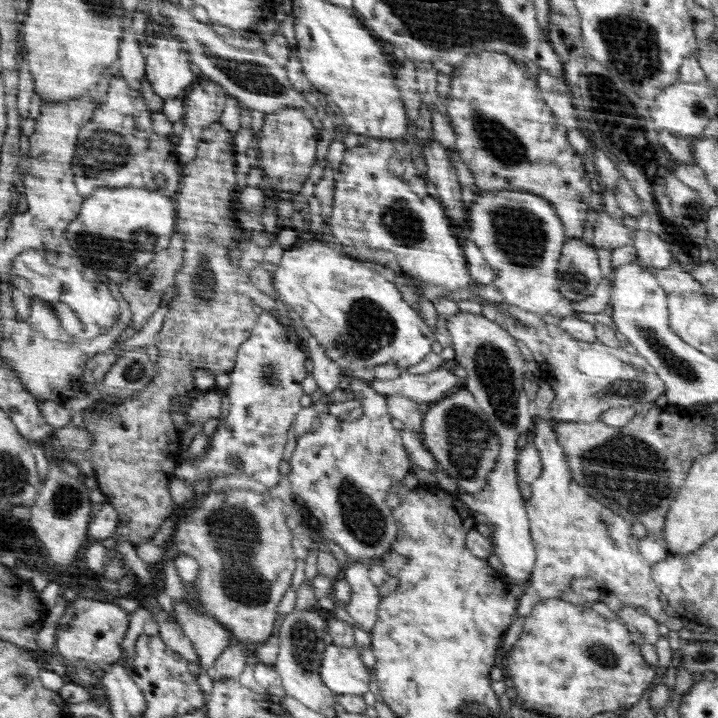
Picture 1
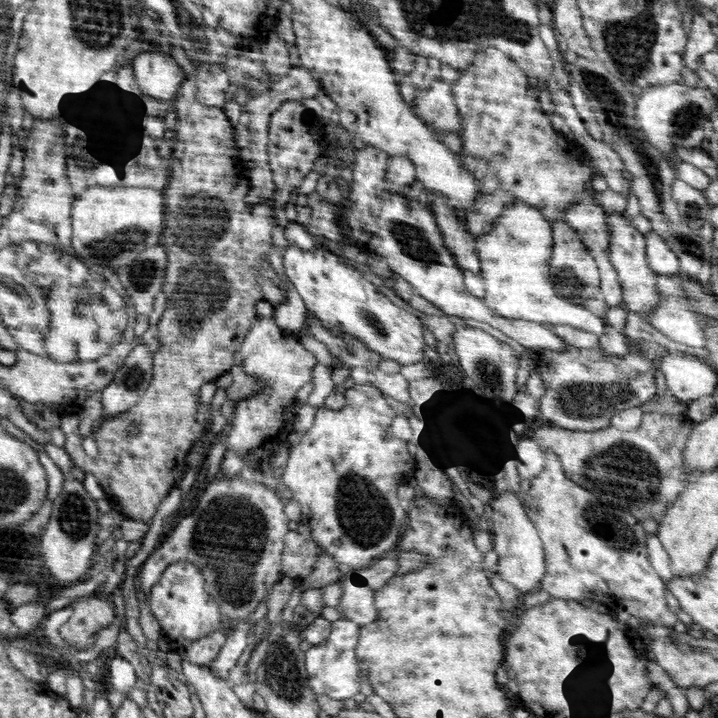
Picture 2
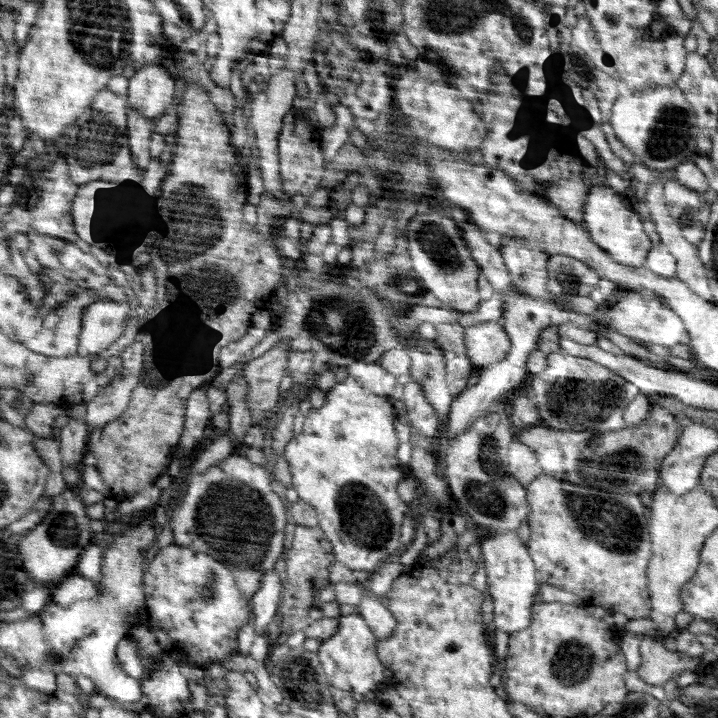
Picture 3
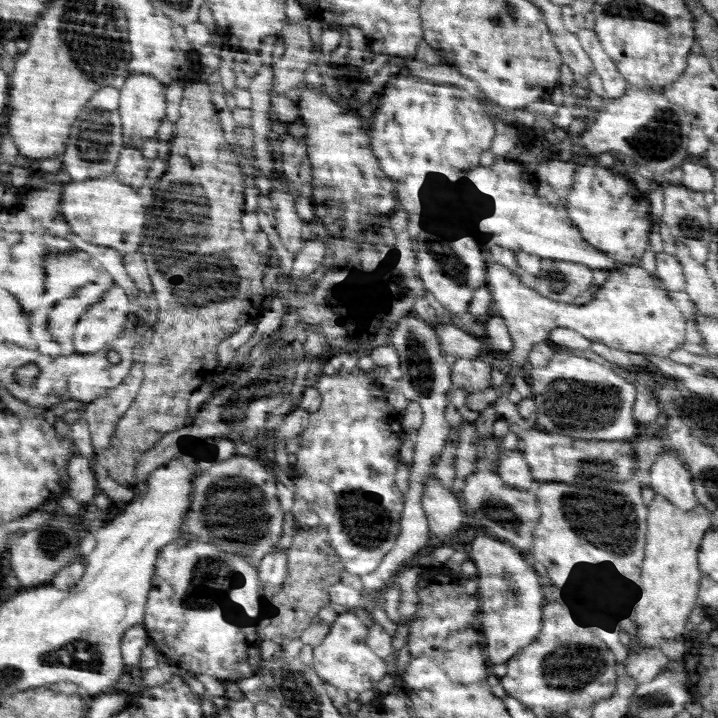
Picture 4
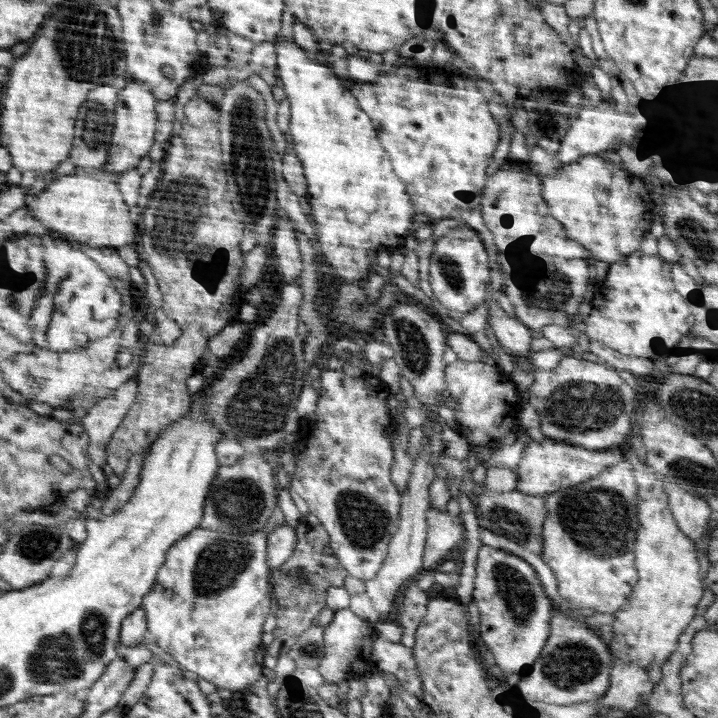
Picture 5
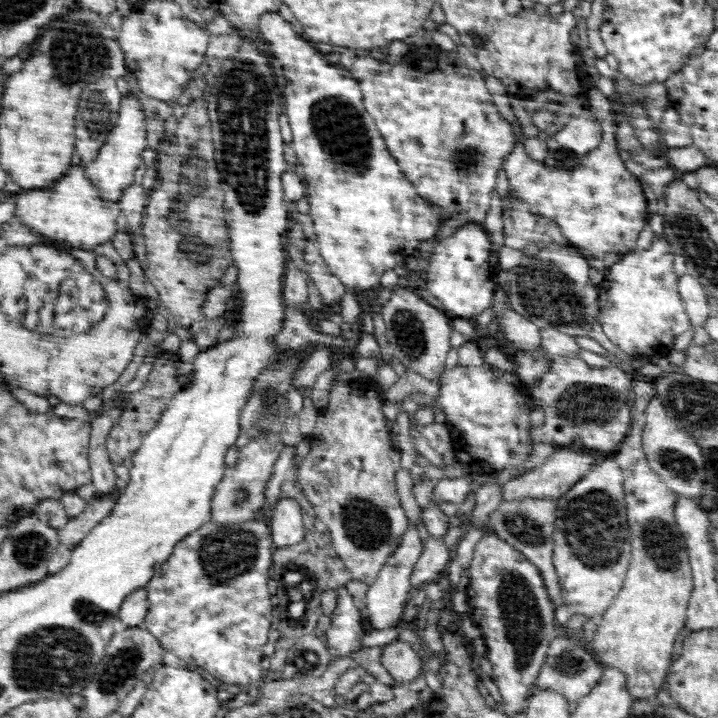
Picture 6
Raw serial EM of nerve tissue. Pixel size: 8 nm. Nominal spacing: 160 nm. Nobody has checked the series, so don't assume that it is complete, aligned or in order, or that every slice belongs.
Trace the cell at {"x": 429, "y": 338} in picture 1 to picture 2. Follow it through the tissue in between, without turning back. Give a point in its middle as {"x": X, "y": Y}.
{"x": 344, "y": 301}

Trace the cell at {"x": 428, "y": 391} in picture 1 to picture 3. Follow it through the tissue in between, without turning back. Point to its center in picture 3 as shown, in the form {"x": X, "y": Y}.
{"x": 419, "y": 411}

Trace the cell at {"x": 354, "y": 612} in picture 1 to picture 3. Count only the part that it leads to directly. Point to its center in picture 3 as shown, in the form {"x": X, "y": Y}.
{"x": 379, "y": 619}

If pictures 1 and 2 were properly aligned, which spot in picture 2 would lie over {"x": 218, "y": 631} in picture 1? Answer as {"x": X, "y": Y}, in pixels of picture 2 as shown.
{"x": 205, "y": 638}

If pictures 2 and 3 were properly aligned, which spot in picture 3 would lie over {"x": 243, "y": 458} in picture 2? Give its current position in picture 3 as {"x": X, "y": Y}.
{"x": 238, "y": 452}

